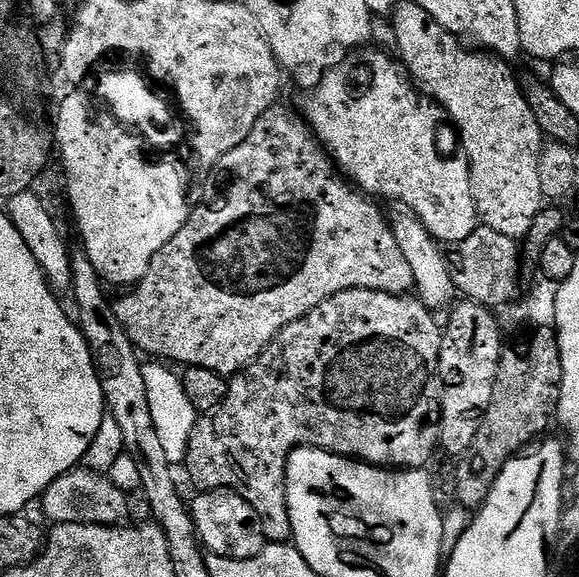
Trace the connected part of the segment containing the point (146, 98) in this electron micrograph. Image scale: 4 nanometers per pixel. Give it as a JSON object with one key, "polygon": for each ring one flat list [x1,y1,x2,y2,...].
{"polygon":[[109,71,102,75,97,89,100,97,114,112,114,120,124,128,136,131,145,143,147,141,155,149,167,149,182,142,184,144,187,139,186,126,181,126,176,110,169,108,163,99,165,97,157,95,153,90,146,76,135,71]]}

